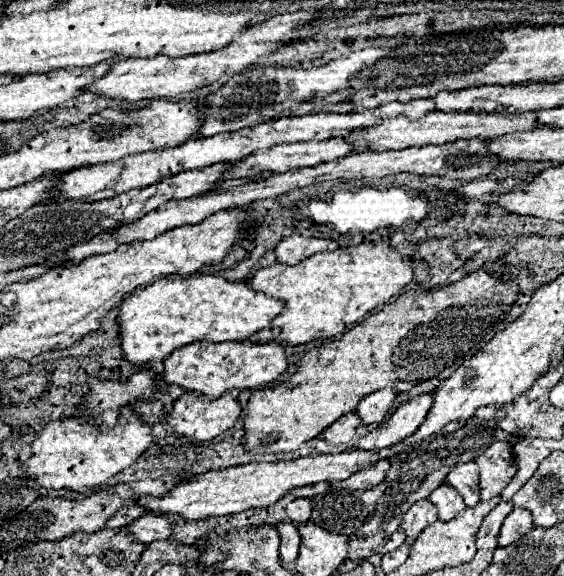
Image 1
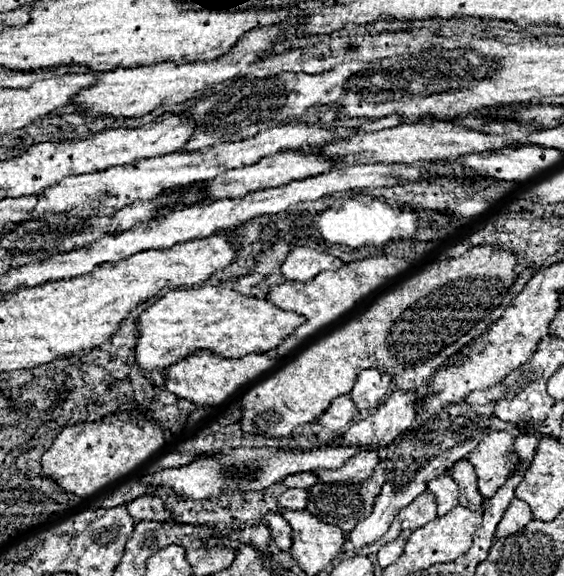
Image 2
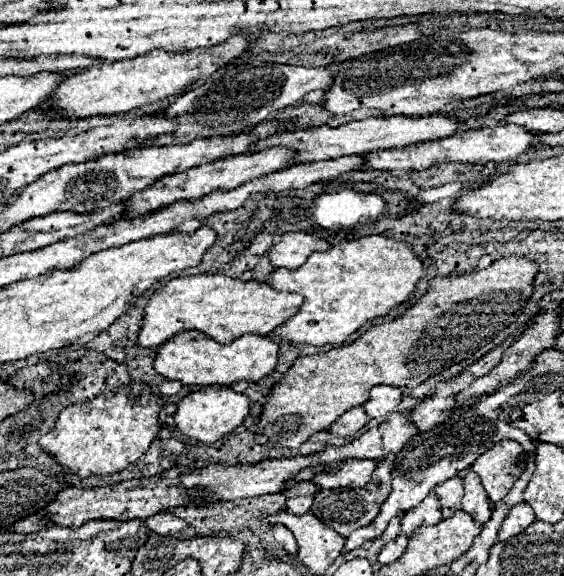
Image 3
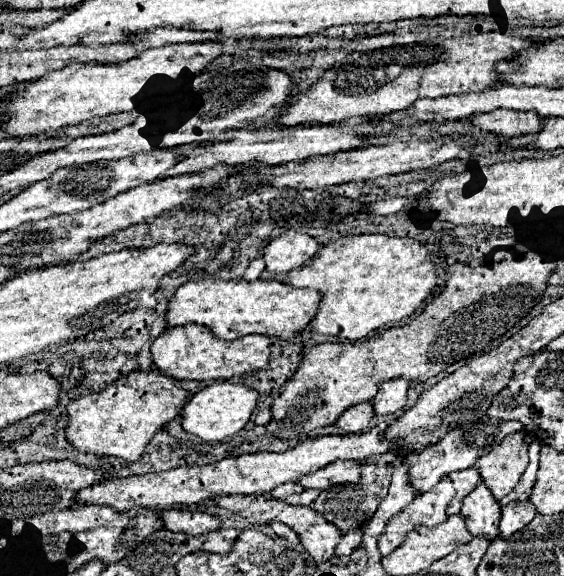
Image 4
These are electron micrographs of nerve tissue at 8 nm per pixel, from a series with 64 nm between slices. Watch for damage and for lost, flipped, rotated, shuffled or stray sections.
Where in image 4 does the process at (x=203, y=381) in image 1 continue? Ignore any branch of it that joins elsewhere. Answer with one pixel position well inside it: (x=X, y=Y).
(x=185, y=352)

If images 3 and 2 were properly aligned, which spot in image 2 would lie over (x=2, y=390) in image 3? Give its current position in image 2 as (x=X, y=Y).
(x=8, y=400)

